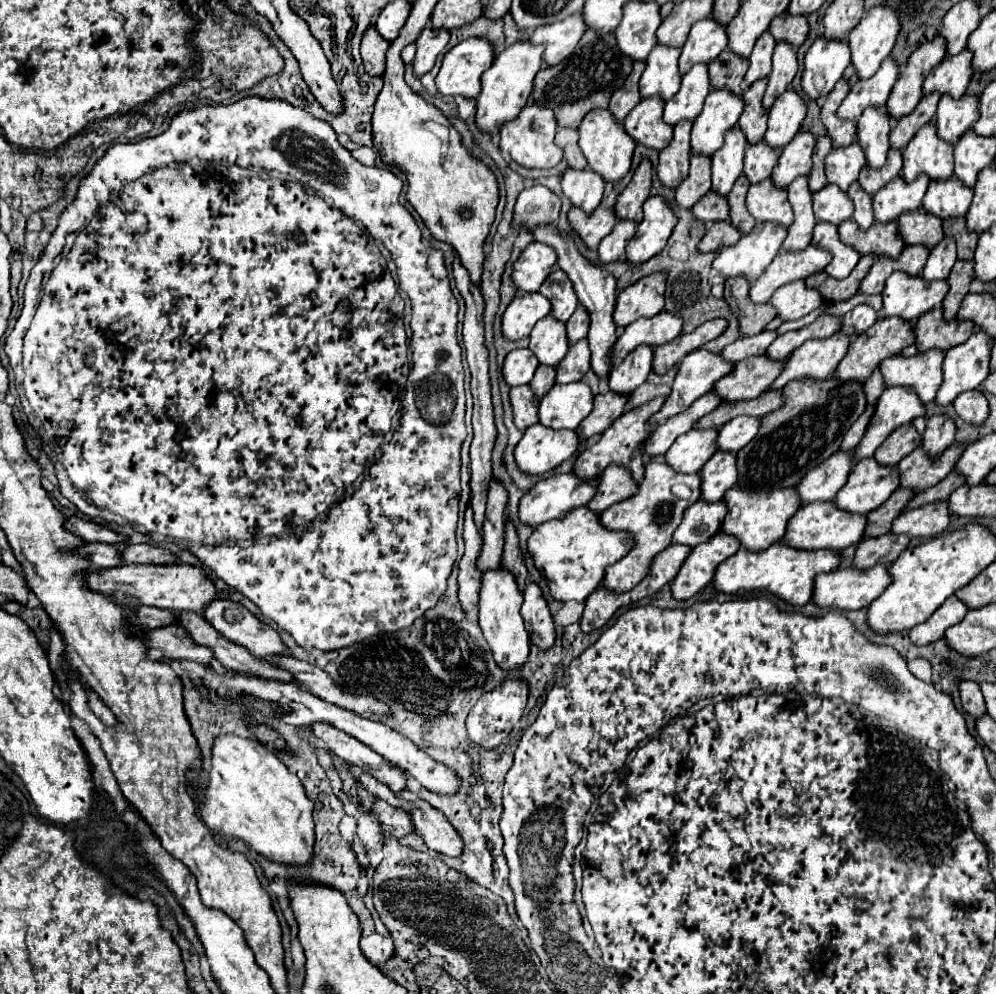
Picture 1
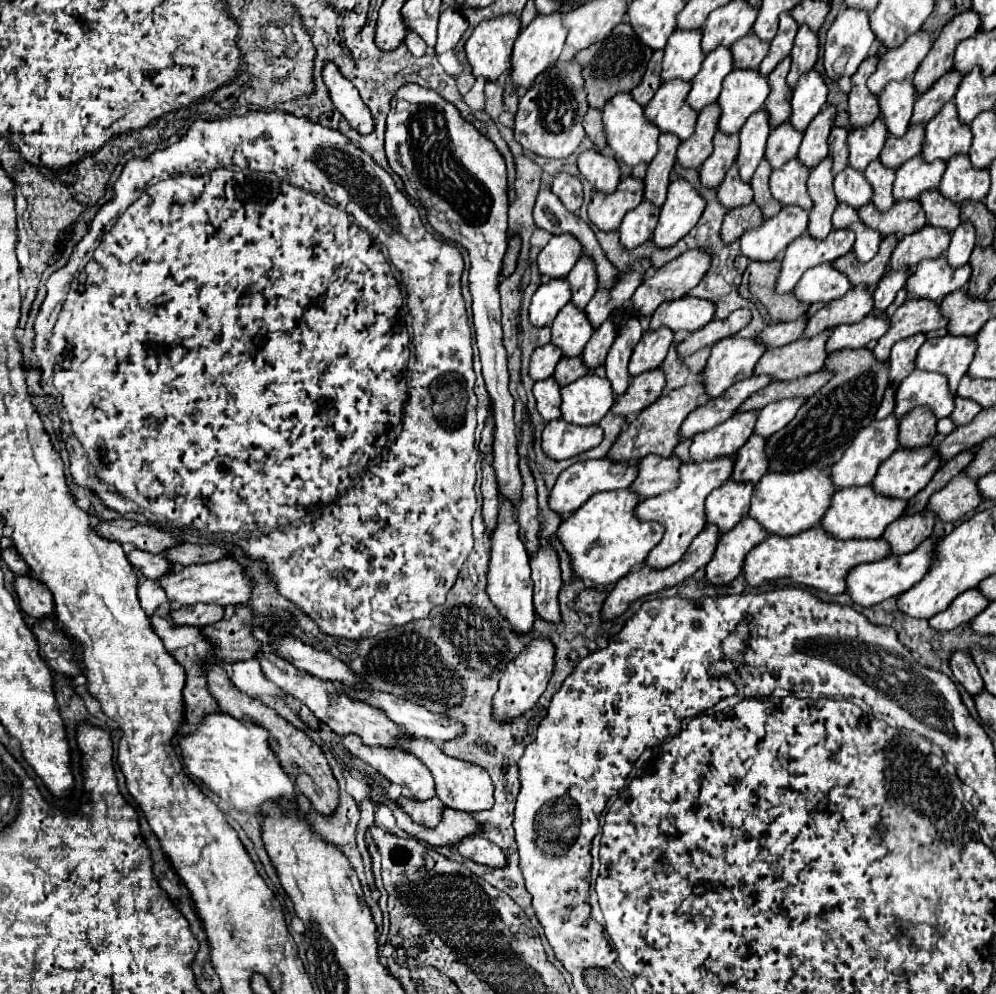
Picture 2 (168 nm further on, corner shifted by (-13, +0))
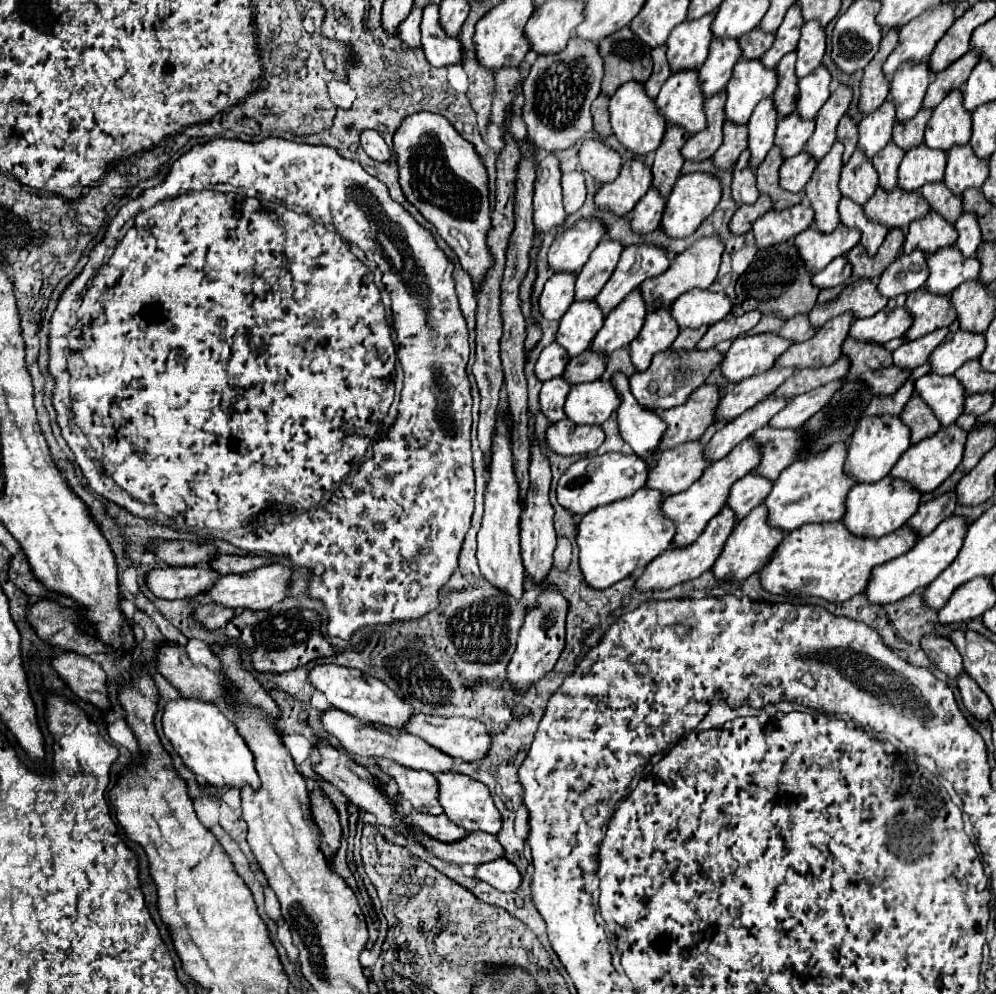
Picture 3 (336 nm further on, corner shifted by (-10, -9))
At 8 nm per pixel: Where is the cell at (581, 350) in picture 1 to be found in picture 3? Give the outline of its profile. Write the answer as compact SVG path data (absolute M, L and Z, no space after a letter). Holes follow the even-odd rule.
M638 288L634 292L630 292L630 296L626 300L622 300L622 304L618 304L604 320L604 326L600 328L600 332L596 334L592 348L600 350L600 352L614 352L626 344L630 344L642 330L644 324L644 316L646 316L646 306L644 306L644 298L638 292Z

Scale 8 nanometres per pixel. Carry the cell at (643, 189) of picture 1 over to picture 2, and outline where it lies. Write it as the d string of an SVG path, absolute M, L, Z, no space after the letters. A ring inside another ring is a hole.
M661 133L659 135L659 151L649 163L647 177L645 177L645 199L653 203L655 207L661 207L665 203L665 193L669 187L669 173L675 163L675 151L681 141L677 135Z

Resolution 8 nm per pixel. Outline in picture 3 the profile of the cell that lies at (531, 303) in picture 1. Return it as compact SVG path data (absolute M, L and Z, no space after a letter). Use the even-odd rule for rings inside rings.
M556 272L548 278L540 296L540 314L548 320L560 320L574 302L574 272Z

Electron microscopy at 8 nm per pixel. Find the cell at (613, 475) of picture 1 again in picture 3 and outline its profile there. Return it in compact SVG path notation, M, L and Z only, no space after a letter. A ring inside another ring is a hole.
M698 440L686 442L660 454L658 464L648 472L646 486L662 494L678 494L692 486L708 466L710 460L704 458L704 446Z

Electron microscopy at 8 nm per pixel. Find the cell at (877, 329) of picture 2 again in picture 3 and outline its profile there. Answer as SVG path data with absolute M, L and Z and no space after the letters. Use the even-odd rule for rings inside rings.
M888 306L874 314L872 318L854 320L850 328L850 336L858 340L872 340L876 344L884 344L892 338L900 338L912 324L912 316L906 308Z

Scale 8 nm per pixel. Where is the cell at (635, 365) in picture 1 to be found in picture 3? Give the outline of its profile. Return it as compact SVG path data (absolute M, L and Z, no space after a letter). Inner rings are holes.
M660 308L654 312L646 314L646 322L638 338L632 340L630 344L630 356L638 372L646 370L652 362L652 356L656 352L668 350L672 342L676 340L680 328L676 320L670 316L670 310Z

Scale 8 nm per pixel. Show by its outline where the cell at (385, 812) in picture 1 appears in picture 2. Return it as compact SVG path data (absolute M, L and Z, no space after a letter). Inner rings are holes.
M399 797L397 805L401 807L401 811L405 811L405 815L409 815L415 823L421 823L425 827L437 827L437 823L441 821L441 811L443 811L443 803L433 797L429 801L413 801L413 799L405 799Z

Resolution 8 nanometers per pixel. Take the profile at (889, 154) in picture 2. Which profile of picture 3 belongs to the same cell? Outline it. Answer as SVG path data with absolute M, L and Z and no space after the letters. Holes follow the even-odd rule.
M922 108L914 118L906 120L906 124L894 124L894 134L892 140L902 148L902 150L910 150L914 146L918 146L924 140L924 130L926 130L926 122L932 116L932 108Z

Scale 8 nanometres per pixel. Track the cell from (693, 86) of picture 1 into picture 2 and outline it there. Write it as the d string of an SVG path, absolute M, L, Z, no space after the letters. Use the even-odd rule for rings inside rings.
M717 47L715 51L711 51L703 61L701 71L691 81L691 91L687 95L689 107L695 111L703 111L707 105L713 105L717 101L717 95L721 93L723 79L731 71L733 71L731 51L727 47Z

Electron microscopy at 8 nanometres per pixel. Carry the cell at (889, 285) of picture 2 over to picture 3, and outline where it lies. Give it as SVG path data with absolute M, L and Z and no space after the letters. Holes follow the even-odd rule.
M918 248L910 254L900 254L880 276L878 290L886 298L896 298L898 294L908 294L916 288L922 288L928 280L926 254Z

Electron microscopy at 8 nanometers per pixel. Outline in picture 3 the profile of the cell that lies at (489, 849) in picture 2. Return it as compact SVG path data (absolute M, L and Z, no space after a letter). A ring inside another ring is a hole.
M506 858L478 866L476 878L488 882L500 892L514 892L514 888L518 888L518 884L522 882L518 868L514 868L514 864L510 864Z

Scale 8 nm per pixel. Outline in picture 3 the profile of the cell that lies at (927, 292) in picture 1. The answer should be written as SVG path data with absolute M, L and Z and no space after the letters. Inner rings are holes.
M946 246L932 256L928 256L930 276L924 284L926 290L934 294L952 294L966 280L976 280L980 264L976 256L964 258L954 246Z

